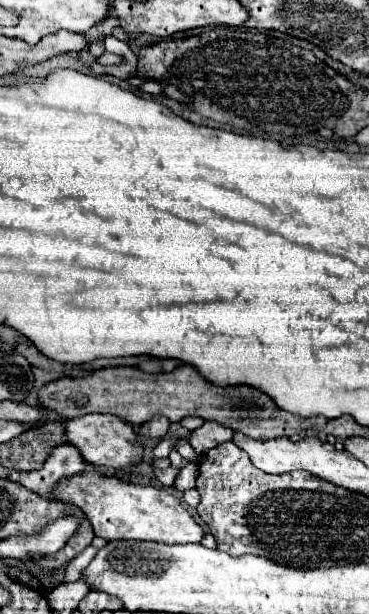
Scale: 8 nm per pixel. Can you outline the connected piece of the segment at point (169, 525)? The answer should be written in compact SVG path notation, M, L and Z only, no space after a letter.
M76 474L76 476L72 476L72 478L64 480L64 482L60 482L60 486L56 488L54 494L56 494L58 500L66 500L66 498L70 498L70 502L74 502L76 506L80 506L82 512L86 514L86 518L90 520L90 524L94 526L94 534L100 536L100 538L104 538L104 540L108 540L108 542L110 542L110 540L152 540L152 542L162 542L162 544L188 544L188 542L200 542L200 540L204 538L204 530L202 530L202 526L188 514L188 510L182 506L182 502L180 502L176 496L172 496L170 492L162 490L162 488L142 486L142 484L132 484L132 482L122 482L122 480L116 478L116 476L106 476L106 478L102 478L100 474Z

